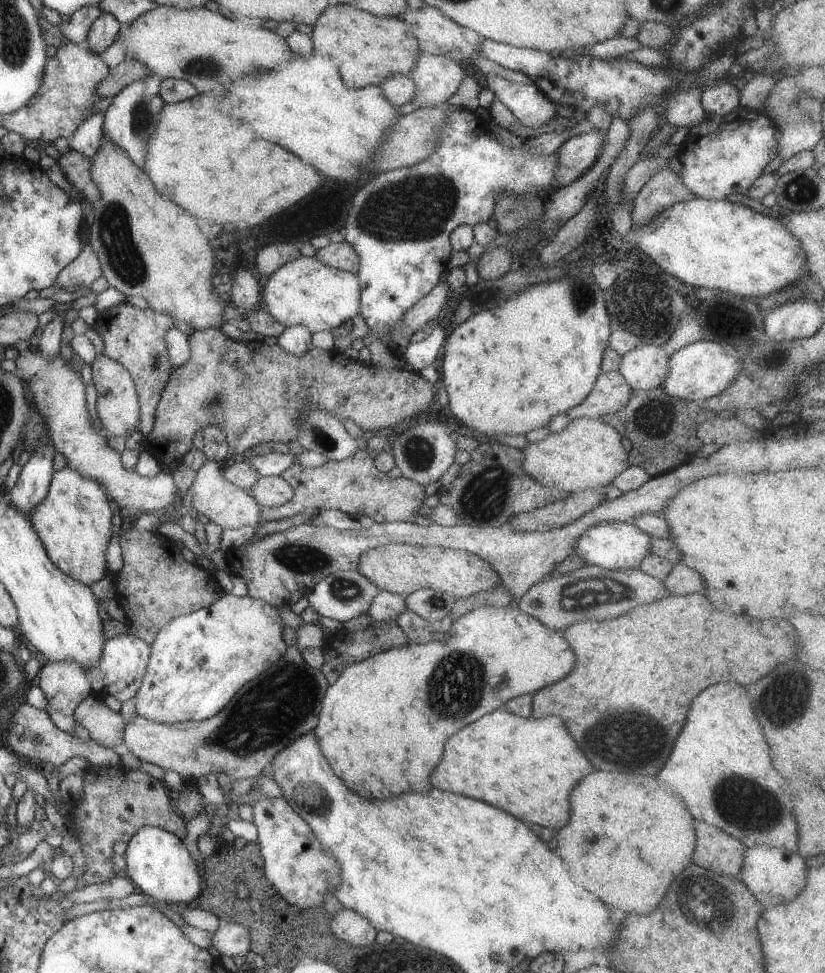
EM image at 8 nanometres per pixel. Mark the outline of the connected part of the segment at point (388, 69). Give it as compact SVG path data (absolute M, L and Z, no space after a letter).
M345 3L331 5L323 10L312 25L310 38L312 40L311 54L320 57L335 57L338 62L339 76L344 86L350 89L363 88L369 85L377 86L387 77L397 73L407 76L421 54L418 49L418 40L404 20L397 17L378 17Z

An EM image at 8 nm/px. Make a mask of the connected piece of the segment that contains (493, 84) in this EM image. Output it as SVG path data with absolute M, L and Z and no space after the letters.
M485 76L487 88L494 94L495 100L502 102L521 125L532 131L557 115L555 104L535 83L520 85L499 77Z

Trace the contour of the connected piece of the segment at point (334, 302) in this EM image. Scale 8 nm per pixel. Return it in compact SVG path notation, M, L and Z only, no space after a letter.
M300 256L295 260L282 264L274 273L260 279L261 282L261 306L268 310L277 322L284 327L301 325L313 336L319 331L330 331L339 324L349 320L359 313L360 288L356 275L352 272L342 271L326 264L320 263L315 257Z

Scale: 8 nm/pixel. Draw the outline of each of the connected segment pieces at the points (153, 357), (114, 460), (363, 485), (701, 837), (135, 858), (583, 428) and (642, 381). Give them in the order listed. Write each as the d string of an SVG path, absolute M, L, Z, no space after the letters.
M122 302L98 312L92 327L103 342L104 357L121 363L130 374L138 396L138 428L146 435L152 427L155 409L172 369L167 359L163 336L172 328L172 320L166 314L156 313L149 307L139 309L135 305Z
M36 349L25 350L14 358L14 372L27 382L27 388L32 394L32 402L40 416L46 418L48 436L55 452L62 454L67 466L98 482L101 490L108 494L110 502L116 509L131 508L162 514L177 514L177 493L170 472L159 471L155 476L147 478L137 472L123 469L120 454L107 445L107 437L101 436L91 427L91 419L87 414L85 403L85 383L75 367L61 359L61 355L51 358L42 357Z
M366 449L355 452L352 457L340 461L327 461L318 467L304 467L295 463L280 474L293 489L293 496L278 507L260 507L260 523L281 520L300 514L303 510L340 510L351 517L367 516L371 522L388 523L405 521L425 526L430 523L427 516L419 515L417 510L424 506L423 485L410 481L403 475L389 479L385 469L377 470L374 457Z
M695 822L697 846L693 862L705 870L724 877L737 877L746 846L725 831L715 830L703 822Z
M145 825L137 828L126 843L122 854L126 866L122 874L136 891L150 901L195 904L202 890L202 878L199 877L197 864L179 838L166 830Z
M587 417L570 419L560 432L549 433L543 440L529 443L521 452L525 474L547 488L568 494L608 485L630 466L621 435L599 419Z
M641 345L621 356L619 374L633 391L659 387L668 371L668 356L661 345Z

